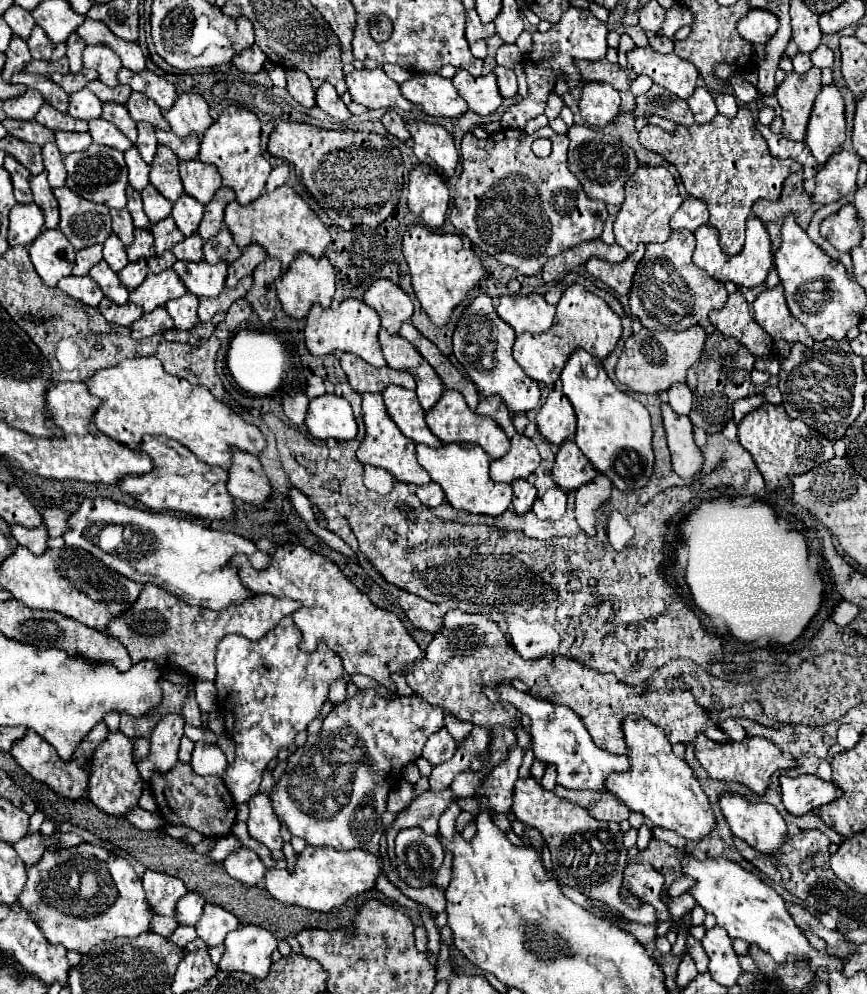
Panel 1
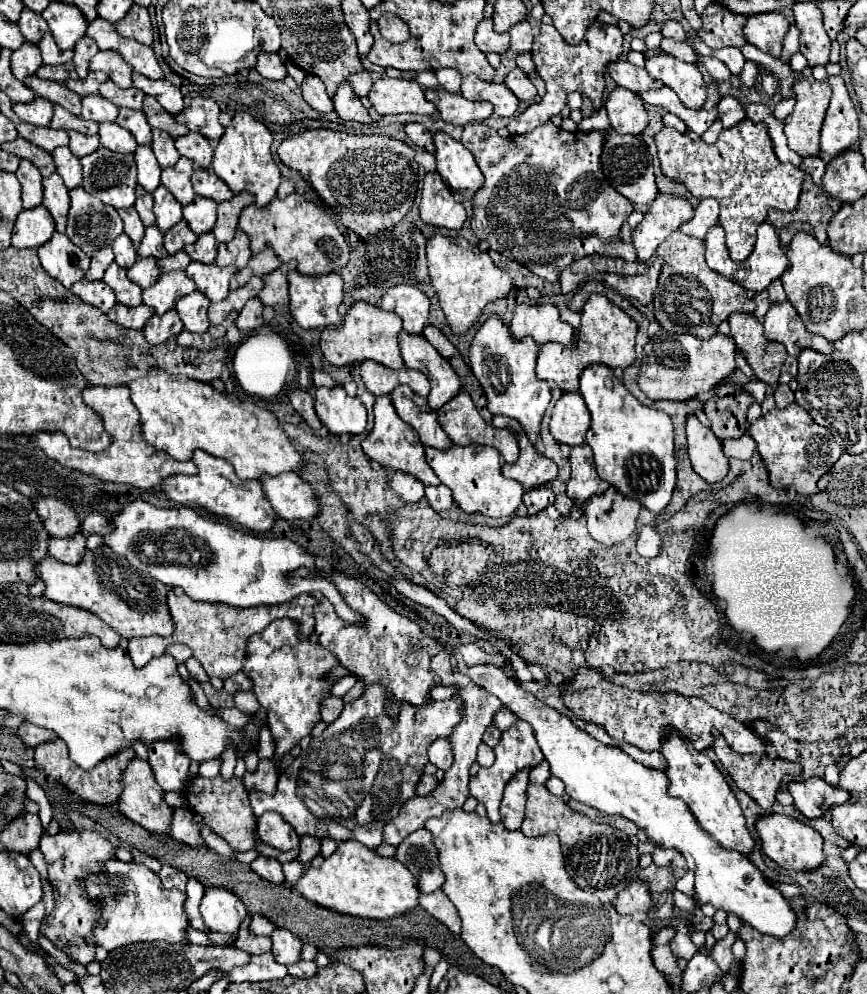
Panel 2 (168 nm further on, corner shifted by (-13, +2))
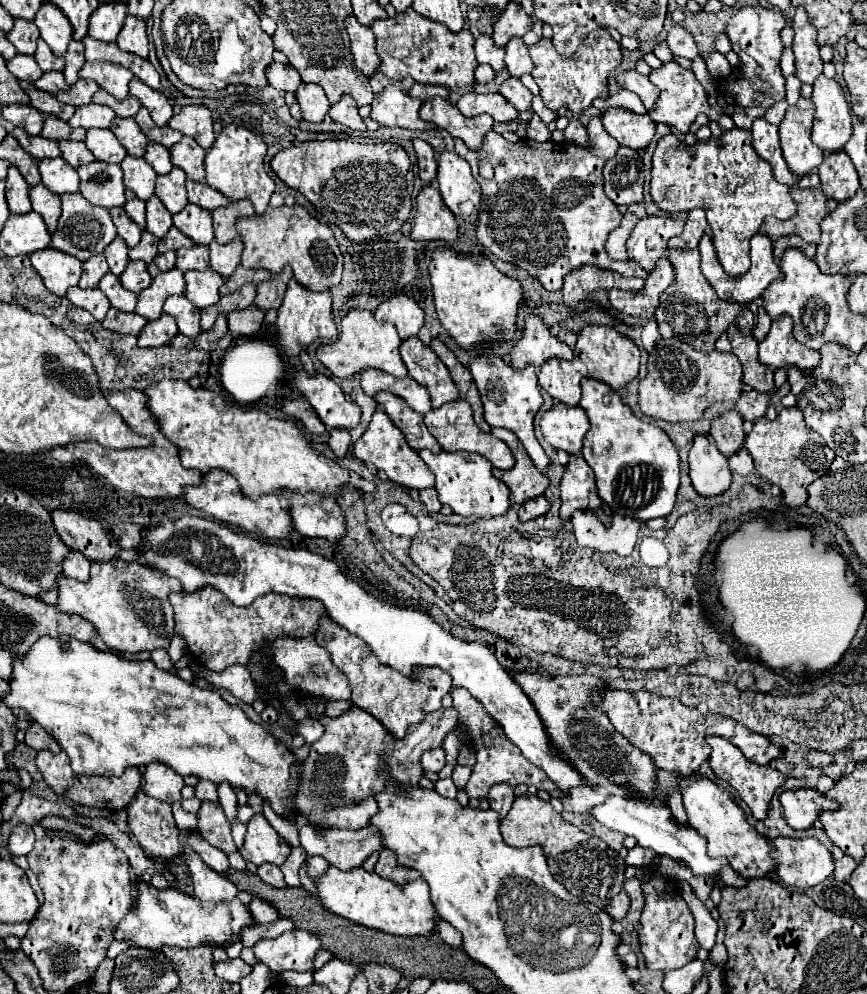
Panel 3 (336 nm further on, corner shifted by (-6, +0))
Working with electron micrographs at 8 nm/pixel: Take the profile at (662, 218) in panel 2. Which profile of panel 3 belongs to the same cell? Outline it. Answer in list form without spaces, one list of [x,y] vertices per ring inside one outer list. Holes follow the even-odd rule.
[[[641,218],[627,240],[629,258],[635,260],[647,272],[651,272],[651,268],[655,268],[655,262],[663,256],[667,242],[683,232],[683,224],[685,222],[681,218]]]

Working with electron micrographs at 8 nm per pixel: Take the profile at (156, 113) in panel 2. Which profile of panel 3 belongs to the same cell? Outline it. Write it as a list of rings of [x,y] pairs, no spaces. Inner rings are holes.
[[[141,106],[141,110],[137,112],[135,120],[137,120],[139,128],[143,130],[143,134],[145,134],[149,140],[159,142],[159,144],[163,144],[165,148],[171,148],[173,144],[177,144],[177,142],[183,138],[181,132],[177,132],[177,130],[173,130],[173,128],[169,128],[169,126],[157,126],[157,124],[151,120],[149,110],[143,108],[143,106]]]

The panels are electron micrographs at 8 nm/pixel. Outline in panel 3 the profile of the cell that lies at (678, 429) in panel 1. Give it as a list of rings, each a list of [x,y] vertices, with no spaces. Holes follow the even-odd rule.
[[[697,434],[689,450],[689,476],[693,488],[703,496],[715,496],[729,488],[731,470],[727,458],[717,450],[709,436]]]

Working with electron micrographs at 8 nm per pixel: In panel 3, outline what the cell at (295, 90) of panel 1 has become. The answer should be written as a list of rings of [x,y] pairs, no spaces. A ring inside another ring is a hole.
[[[301,82],[295,96],[297,96],[297,102],[301,106],[301,114],[305,120],[321,122],[327,116],[327,110],[331,104],[329,104],[325,92],[321,92],[321,88],[317,84]]]

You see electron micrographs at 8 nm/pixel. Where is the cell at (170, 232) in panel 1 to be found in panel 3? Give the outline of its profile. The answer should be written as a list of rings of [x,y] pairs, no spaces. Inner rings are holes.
[[[175,226],[169,228],[167,236],[159,240],[159,252],[167,252],[167,250],[179,250],[179,248],[191,248],[193,240],[189,240],[189,236],[185,236],[183,232],[179,232]]]

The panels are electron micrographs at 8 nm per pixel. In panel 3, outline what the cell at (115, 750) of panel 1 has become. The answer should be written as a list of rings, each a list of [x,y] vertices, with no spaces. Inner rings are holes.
[[[137,792],[127,810],[127,826],[133,838],[151,856],[171,858],[181,854],[179,830],[175,826],[171,806],[149,798],[145,792]]]

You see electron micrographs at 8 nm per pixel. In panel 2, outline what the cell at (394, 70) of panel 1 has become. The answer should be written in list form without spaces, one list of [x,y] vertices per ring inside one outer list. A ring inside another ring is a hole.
[[[416,72],[416,82],[422,86],[422,88],[438,88],[438,80],[432,72]]]

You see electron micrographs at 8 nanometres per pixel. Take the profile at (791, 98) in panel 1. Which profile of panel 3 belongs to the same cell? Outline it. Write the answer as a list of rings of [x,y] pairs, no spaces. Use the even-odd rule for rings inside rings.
[[[799,98],[797,104],[789,106],[785,118],[779,124],[779,138],[783,156],[793,170],[793,174],[803,176],[813,170],[823,160],[821,148],[811,142],[811,126],[813,126],[813,100]]]

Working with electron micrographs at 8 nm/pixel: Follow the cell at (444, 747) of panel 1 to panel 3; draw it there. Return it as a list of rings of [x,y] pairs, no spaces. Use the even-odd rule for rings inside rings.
[[[441,748],[427,750],[421,756],[421,764],[423,764],[423,770],[425,772],[439,772],[445,766],[445,752]]]

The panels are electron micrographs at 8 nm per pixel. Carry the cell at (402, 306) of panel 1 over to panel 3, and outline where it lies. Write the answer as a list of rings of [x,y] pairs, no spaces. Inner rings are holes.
[[[397,294],[397,296],[387,298],[375,310],[375,320],[395,324],[395,328],[403,340],[417,336],[417,332],[423,326],[423,318],[425,318],[425,314],[417,306],[417,302],[405,294]]]

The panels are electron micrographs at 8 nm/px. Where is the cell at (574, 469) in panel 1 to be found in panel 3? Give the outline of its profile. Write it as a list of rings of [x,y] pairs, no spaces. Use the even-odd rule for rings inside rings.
[[[571,456],[559,484],[561,490],[561,520],[569,520],[575,510],[593,510],[601,506],[597,496],[595,476],[581,456]]]

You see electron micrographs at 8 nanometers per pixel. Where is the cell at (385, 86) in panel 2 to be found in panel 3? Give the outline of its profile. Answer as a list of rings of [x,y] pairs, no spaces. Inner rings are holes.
[[[387,86],[375,94],[371,118],[377,120],[381,126],[401,126],[401,128],[433,128],[435,124],[425,122],[419,118],[421,100],[411,98],[403,90],[395,86]]]

